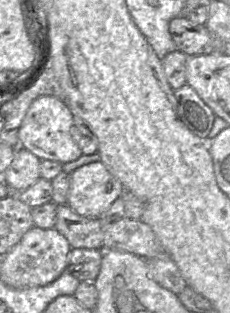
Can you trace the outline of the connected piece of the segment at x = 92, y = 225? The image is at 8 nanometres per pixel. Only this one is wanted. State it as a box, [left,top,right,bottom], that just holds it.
[55,204,104,248]

